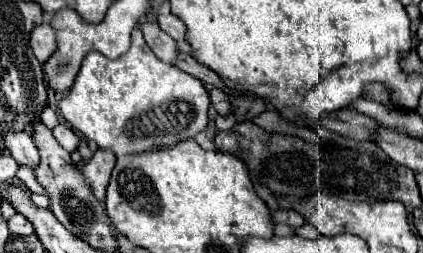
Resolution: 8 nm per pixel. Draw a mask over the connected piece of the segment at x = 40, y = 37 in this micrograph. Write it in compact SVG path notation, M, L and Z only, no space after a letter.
M49 22L39 24L31 32L31 48L33 48L33 54L37 56L37 60L41 64L53 56L53 52L57 50L57 38L55 38L55 30Z

